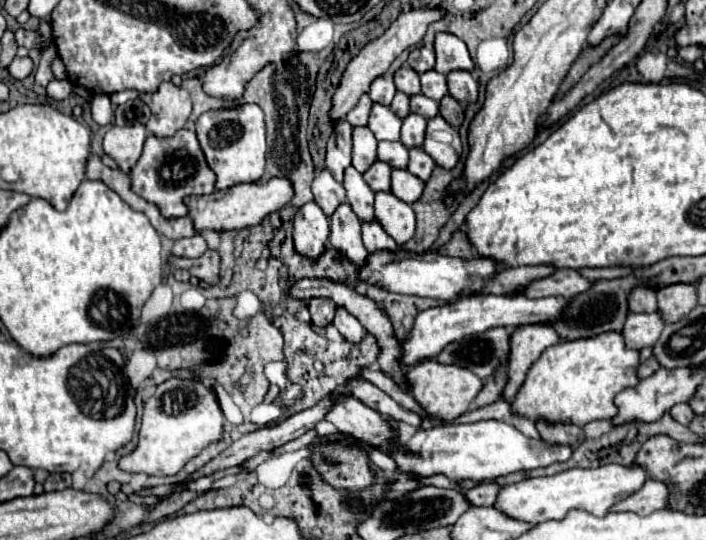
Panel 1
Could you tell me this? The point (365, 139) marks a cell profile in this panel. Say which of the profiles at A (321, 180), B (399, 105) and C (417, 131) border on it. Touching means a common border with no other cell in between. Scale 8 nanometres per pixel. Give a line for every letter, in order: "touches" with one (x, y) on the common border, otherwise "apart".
A: apart
B: apart
C: apart

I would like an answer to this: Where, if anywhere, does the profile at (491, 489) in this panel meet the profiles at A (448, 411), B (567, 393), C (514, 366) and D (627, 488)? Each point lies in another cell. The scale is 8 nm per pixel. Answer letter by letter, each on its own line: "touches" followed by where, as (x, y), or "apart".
A: apart
B: apart
C: apart
D: touches (496, 496)

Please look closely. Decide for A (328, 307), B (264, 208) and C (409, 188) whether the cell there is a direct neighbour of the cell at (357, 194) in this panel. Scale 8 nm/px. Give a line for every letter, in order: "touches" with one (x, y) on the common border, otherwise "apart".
A: apart
B: apart
C: apart

